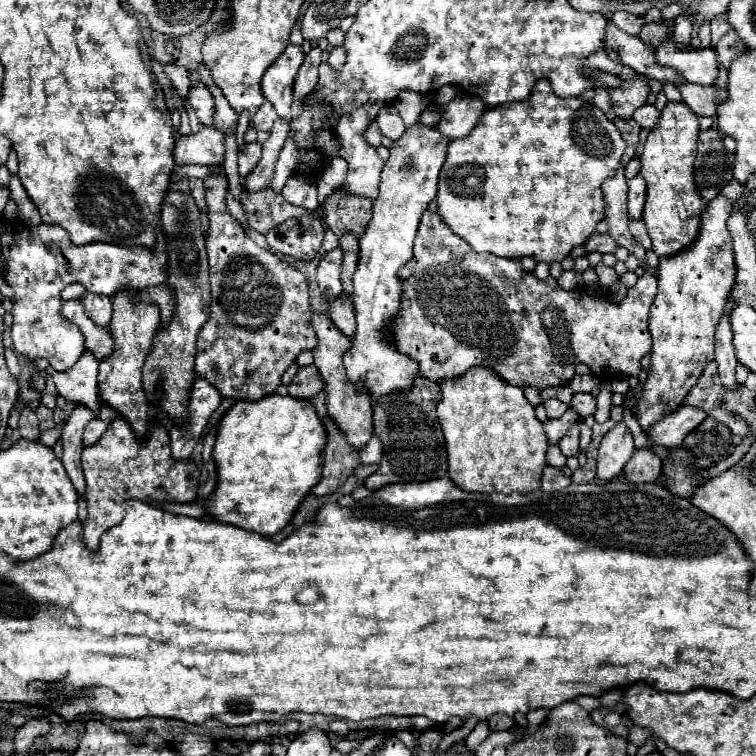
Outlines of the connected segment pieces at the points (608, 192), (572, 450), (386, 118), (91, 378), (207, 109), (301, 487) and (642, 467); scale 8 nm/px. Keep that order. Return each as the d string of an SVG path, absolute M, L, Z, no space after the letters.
M620 164L618 166L618 170L616 170L616 174L614 176L610 176L604 184L602 184L602 192L604 192L604 204L606 204L606 208L604 208L604 220L606 220L606 224L608 224L608 234L618 242L618 246L624 246L626 250L630 250L632 254L636 254L638 256L638 260L640 260L640 264L646 268L646 270L650 270L652 274L656 274L656 270L654 268L648 268L646 264L644 264L644 248L632 238L632 234L628 232L628 214L626 214L626 178L624 178L624 164Z
M574 424L564 434L564 438L560 438L558 446L560 446L560 450L562 450L564 456L576 456L578 454L578 436L580 436L580 428L578 428L578 424Z
M380 110L380 114L376 116L376 122L378 122L382 134L390 140L398 140L406 130L398 110Z
M84 352L70 370L52 374L56 390L62 398L74 404L86 404L98 414L96 376L98 376L98 362L92 352Z
M196 82L190 86L186 102L192 106L192 110L196 112L198 120L202 120L204 126L212 124L212 114L214 114L214 100L208 92L208 88L202 82Z
M270 394L270 396L264 396L256 402L246 402L246 400L238 400L218 422L216 426L216 442L214 442L214 448L212 448L212 460L216 464L216 486L214 486L214 492L200 500L198 502L204 506L204 510L208 512L210 518L214 518L216 522L222 522L222 524L232 524L232 526L238 526L238 528L244 528L244 530L250 530L250 532L260 532L262 536L272 536L276 532L280 532L288 520L292 518L294 510L298 508L298 504L302 502L302 498L310 492L310 488L320 480L320 450L324 448L324 424L320 422L320 418L316 416L316 410L312 406L312 402L308 400L298 400L298 398L292 398L292 396L280 396L280 394Z
M636 450L624 466L624 472L634 484L654 482L658 476L662 476L662 460L652 450Z

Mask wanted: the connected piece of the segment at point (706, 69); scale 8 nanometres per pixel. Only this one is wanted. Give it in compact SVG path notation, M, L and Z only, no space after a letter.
M666 38L654 50L654 58L660 66L678 70L688 82L702 86L712 86L712 82L716 82L718 64L712 48L692 48L678 44L674 38Z

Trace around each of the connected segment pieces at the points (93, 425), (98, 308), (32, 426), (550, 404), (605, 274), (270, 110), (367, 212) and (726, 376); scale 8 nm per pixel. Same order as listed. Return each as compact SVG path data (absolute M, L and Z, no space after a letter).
M100 418L90 420L88 426L84 428L84 446L90 446L92 442L96 442L104 434L106 428L108 428L108 424L104 420L100 420Z
M86 292L86 296L82 298L82 304L86 308L86 314L92 318L92 322L96 326L100 326L100 328L108 326L110 314L112 314L112 304L110 304L108 296Z
M26 404L20 412L20 424L18 424L18 430L22 434L22 438L28 438L28 440L38 440L40 436L40 430L38 430L38 418L36 418L36 412Z
M550 398L550 400L544 402L544 408L546 408L548 418L560 418L568 410L568 404L560 402L558 398Z
M602 262L600 264L596 264L594 266L594 270L596 270L596 274L598 274L598 278L600 278L600 286L606 286L606 288L610 288L616 280L618 280L618 274L616 274L616 270L614 268L608 268L608 266L604 266Z
M264 102L260 106L260 110L254 114L251 123L252 126L259 131L271 131L274 122L276 121L276 110L270 102Z
M342 186L336 188L336 192L332 192L320 208L324 212L324 222L338 236L348 230L360 236L360 230L364 230L368 218L372 218L372 200L364 196L356 198L356 194L346 194Z
M728 300L726 310L722 314L720 324L716 326L716 364L718 364L718 376L724 388L728 390L738 390L742 388L742 384L738 384L736 380L736 354L734 354L734 346L732 346L732 334L728 330L728 310L732 310L734 302Z

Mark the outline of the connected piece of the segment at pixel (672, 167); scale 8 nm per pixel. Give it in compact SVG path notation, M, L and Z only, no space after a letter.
M668 102L664 110L660 112L658 124L648 132L648 140L644 144L644 150L640 154L640 176L646 180L646 204L642 212L642 220L648 228L648 234L652 238L652 250L658 256L668 256L676 254L676 250L682 250L684 246L690 246L698 234L700 226L700 214L706 208L706 204L700 200L692 170L694 170L694 156L696 156L696 140L698 140L698 116L688 108L684 102Z

